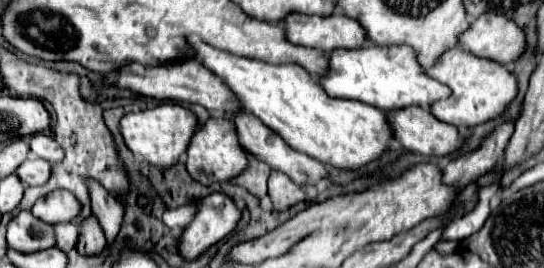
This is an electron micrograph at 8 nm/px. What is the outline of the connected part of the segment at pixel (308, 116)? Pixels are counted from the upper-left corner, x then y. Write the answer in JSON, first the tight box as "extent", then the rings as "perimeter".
{"extent":[189,38,393,170],"perimeter":[[[189,38],[189,42],[197,50],[193,58],[219,74],[219,78],[223,78],[237,94],[247,112],[275,130],[293,150],[305,152],[307,156],[339,170],[359,170],[389,148],[393,130],[389,128],[391,124],[387,122],[385,112],[355,100],[331,98],[305,68],[297,64],[267,64],[235,56],[217,50],[199,38]]]}

